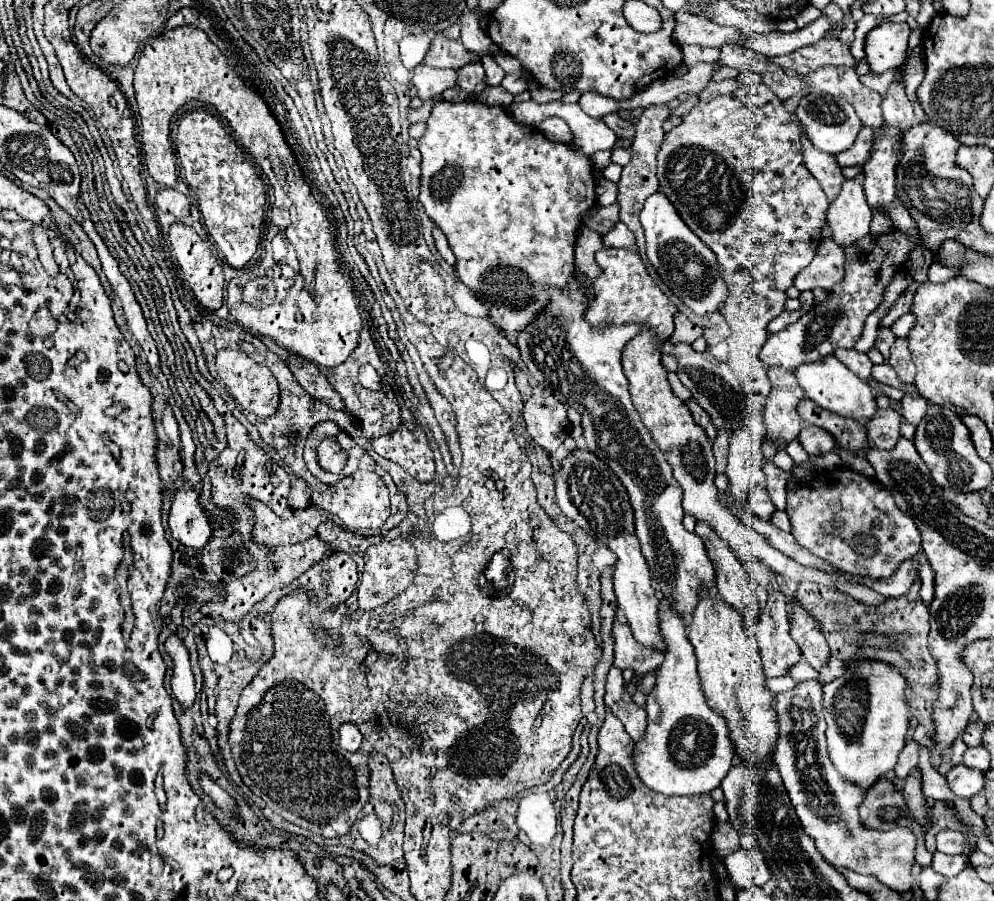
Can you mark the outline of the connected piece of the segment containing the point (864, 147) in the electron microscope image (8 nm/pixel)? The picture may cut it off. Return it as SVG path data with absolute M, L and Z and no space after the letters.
M863 128L855 144L851 146L851 150L845 150L843 154L837 154L835 158L839 166L863 166L871 156L871 148L873 148L873 130Z

